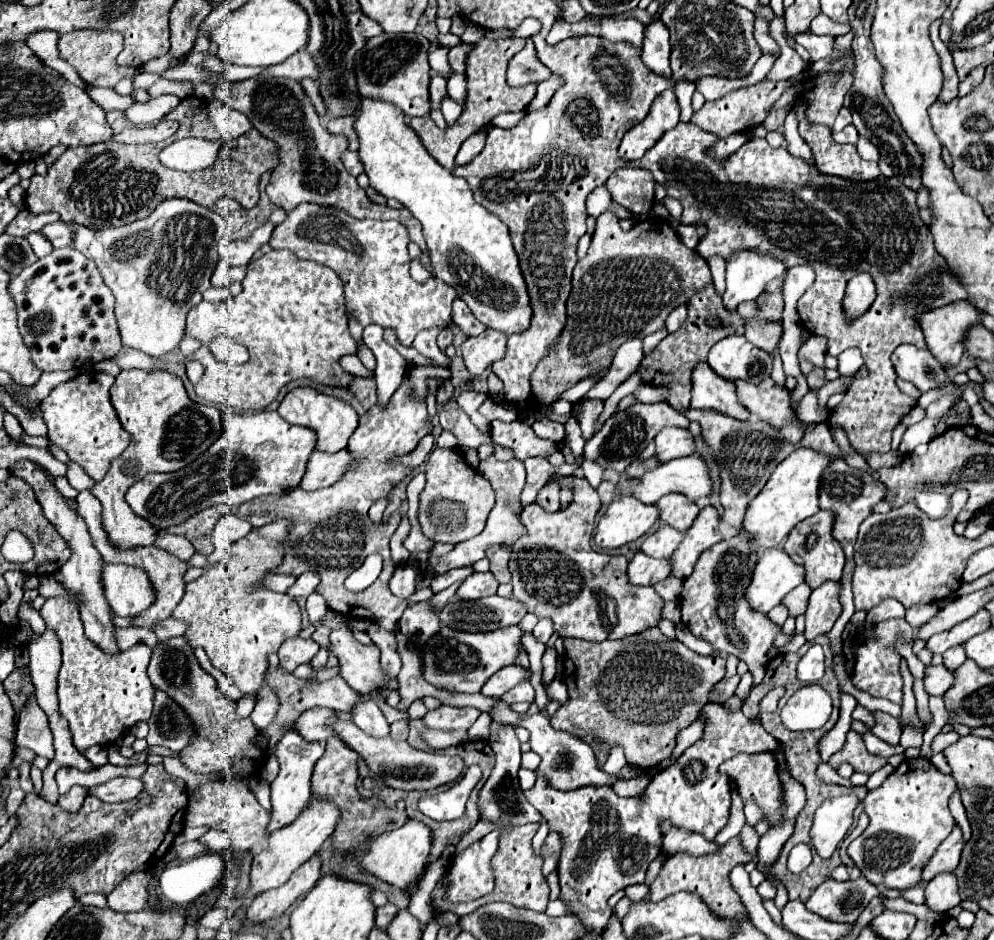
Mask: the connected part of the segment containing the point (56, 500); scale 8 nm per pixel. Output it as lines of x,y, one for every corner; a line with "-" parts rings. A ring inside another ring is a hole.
18,460
10,468
10,472
32,486
45,517
50,520
50,524
54,524
54,528
60,534
64,534
64,540
72,550
72,556
68,558
68,562
56,572
56,576
58,576
56,582
60,582
66,590
70,590
78,596
78,610
80,610
80,618
82,618
86,636
108,654
120,652
116,638
114,638
114,624
112,624
112,616
110,616
110,606
108,606
108,600
104,596
104,586
102,586
102,564
104,562
102,562
100,552
94,548
94,542
92,542
86,522
66,504
64,496
56,490
54,482
46,476
46,472
40,464
36,464
32,460

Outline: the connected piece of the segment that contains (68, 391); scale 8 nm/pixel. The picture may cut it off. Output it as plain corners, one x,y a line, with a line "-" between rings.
86,372
66,384
56,386
48,398
42,400
42,416
48,426
48,436
54,440
70,460
78,462
84,472
96,482
106,476
110,462
130,444
130,434
122,428
114,406
110,404
110,386
114,378
104,372

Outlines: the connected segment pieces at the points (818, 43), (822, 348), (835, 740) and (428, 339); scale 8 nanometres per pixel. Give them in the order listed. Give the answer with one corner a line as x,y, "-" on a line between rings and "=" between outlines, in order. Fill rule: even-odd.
800,32
800,34
794,34
794,40
810,52
812,60
828,58
832,54
832,46
834,46
832,36
818,36
814,32
=
810,336
810,340
804,342
798,352
800,360
806,358
814,366
824,366
824,356
826,356
826,340
822,340
820,336
=
842,694
842,706
840,706
840,718
838,724
822,738
820,744
820,756
824,762
830,760
832,754
836,754
838,750
842,750
844,742
846,742
846,734
850,730
852,724
852,710
856,708
856,700
850,694
=
444,326
422,330
414,340
414,348
423,356
433,360
438,366
450,367
451,359
439,349
437,344
437,336
442,330

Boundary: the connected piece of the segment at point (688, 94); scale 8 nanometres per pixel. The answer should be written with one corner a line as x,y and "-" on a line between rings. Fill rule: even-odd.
678,84
674,86
674,92
678,96
678,104
680,104
680,120
682,122
690,122
690,116
692,116
692,94
694,94
694,86
692,84

